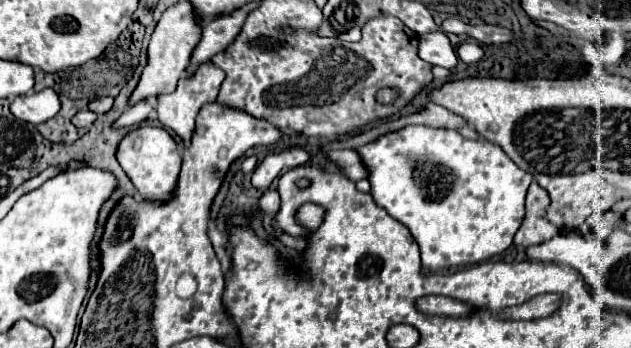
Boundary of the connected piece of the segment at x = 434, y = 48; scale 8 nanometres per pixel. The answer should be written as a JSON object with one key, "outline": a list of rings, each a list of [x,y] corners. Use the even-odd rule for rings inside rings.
{"outline":[[[442,30],[420,36],[418,56],[428,64],[436,64],[436,66],[444,66],[444,68],[456,66],[456,54],[450,46],[448,36]]]}

